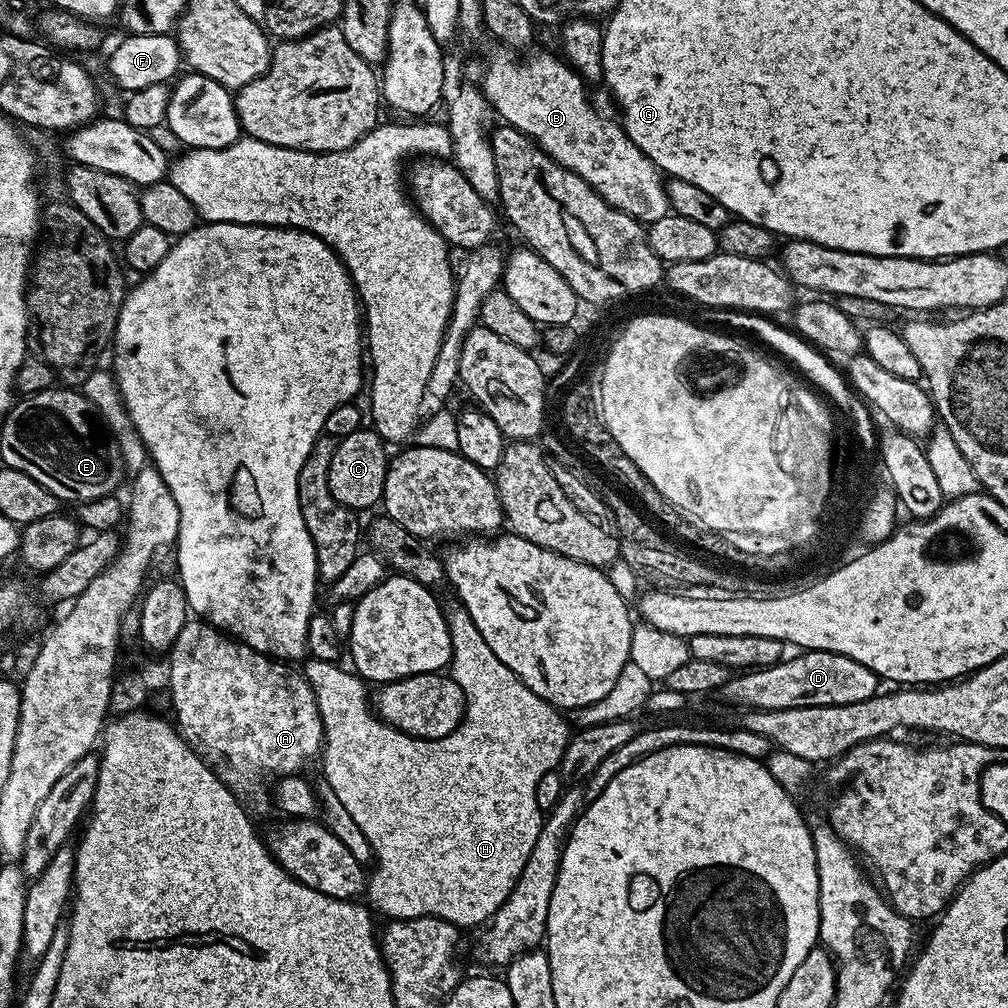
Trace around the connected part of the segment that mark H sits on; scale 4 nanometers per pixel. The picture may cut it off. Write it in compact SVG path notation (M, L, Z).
M456 602L451 609L447 609L448 629L452 639L452 663L450 665L450 675L458 682L458 686L464 695L464 721L446 738L437 740L418 740L416 737L400 732L394 726L390 726L386 721L376 715L373 705L370 703L370 688L365 681L356 675L355 671L347 667L339 668L339 663L331 660L318 660L308 658L303 661L302 673L308 680L310 686L316 692L317 706L321 714L321 722L324 727L324 741L322 749L322 759L324 758L324 776L327 787L338 794L338 802L343 815L349 816L356 823L358 831L364 835L366 843L372 847L372 852L376 855L376 869L371 869L366 880L366 900L369 900L384 918L393 920L413 920L423 916L433 916L442 918L446 922L456 925L461 930L472 928L475 924L484 926L496 915L496 911L506 902L508 895L516 886L516 879L522 874L523 867L526 866L526 858L530 858L530 850L534 850L534 845L541 833L544 813L538 806L537 790L538 782L542 782L542 774L555 772L559 769L560 759L566 750L570 739L568 724L563 720L561 709L555 704L549 704L534 690L530 690L520 681L518 674L486 646L486 638L474 626L470 614L465 610L463 604Z

